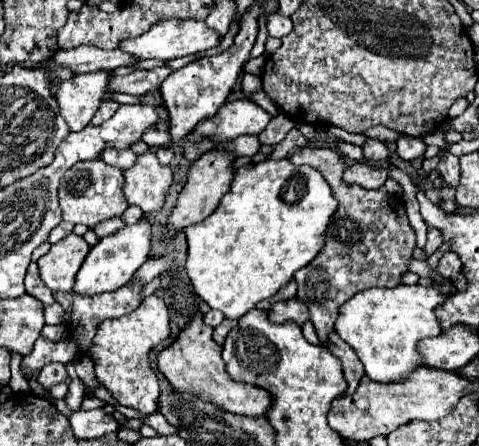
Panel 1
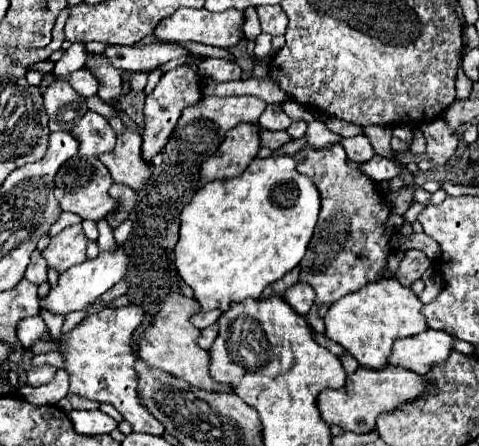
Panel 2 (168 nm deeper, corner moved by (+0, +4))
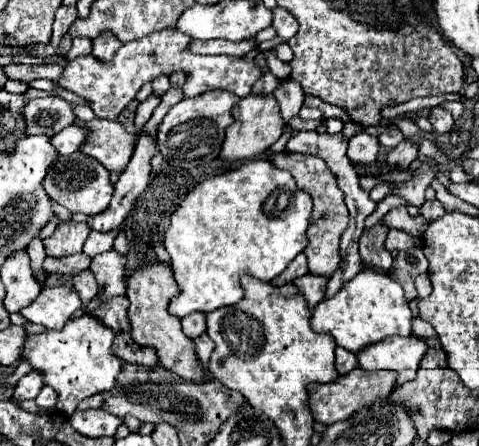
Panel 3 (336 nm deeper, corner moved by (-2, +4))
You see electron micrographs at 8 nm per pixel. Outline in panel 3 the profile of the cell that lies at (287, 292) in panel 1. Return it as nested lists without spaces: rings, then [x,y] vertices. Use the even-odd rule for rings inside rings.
[[[300,253],[288,267],[286,267],[286,271],[280,275],[280,279],[284,281],[284,283],[292,283],[294,279],[298,279],[300,275],[306,275],[308,273],[308,267],[306,267],[306,257]]]

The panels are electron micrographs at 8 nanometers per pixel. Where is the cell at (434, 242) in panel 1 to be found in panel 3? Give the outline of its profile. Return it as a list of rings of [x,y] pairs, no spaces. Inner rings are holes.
[[[418,247],[418,249],[400,251],[394,257],[392,267],[388,269],[388,277],[394,279],[396,283],[400,283],[406,293],[406,299],[412,301],[416,297],[414,279],[426,271],[428,271],[428,259],[424,257],[424,251]]]

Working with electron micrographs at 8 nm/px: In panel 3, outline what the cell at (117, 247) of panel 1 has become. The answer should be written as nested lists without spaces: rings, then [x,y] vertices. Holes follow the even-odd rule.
[[[58,285],[42,289],[30,307],[20,311],[30,323],[44,325],[48,329],[60,329],[82,307],[82,299],[74,287]]]

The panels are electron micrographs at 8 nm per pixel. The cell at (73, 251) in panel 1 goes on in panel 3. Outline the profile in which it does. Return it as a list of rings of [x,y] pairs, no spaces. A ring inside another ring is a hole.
[[[62,223],[56,227],[54,235],[44,239],[44,247],[46,247],[46,255],[50,257],[68,257],[68,255],[76,255],[82,253],[84,241],[88,237],[88,225],[86,223]]]

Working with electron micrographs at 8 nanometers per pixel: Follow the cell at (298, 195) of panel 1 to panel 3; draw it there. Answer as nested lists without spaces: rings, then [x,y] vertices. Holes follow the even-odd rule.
[[[268,159],[244,161],[240,167],[216,177],[208,177],[186,195],[182,205],[170,217],[170,229],[164,237],[164,247],[172,257],[174,279],[180,287],[180,295],[172,299],[170,311],[178,317],[186,317],[194,311],[210,313],[218,307],[236,305],[244,297],[240,279],[244,275],[260,281],[272,281],[288,263],[300,255],[308,243],[308,223],[312,215],[312,197],[296,185],[288,171],[278,169]]]

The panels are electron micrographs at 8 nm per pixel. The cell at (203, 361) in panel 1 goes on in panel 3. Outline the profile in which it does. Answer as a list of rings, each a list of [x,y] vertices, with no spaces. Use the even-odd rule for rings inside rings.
[[[162,263],[144,265],[138,273],[134,273],[128,279],[126,297],[130,301],[128,317],[130,317],[130,323],[132,323],[132,339],[140,347],[156,349],[158,363],[162,363],[162,367],[174,371],[182,379],[188,379],[188,381],[194,381],[194,383],[206,383],[208,381],[206,371],[204,371],[202,363],[196,359],[196,351],[192,347],[194,341],[184,335],[182,325],[180,325],[180,317],[176,317],[168,311],[170,299],[174,299],[180,293],[178,289],[180,287],[178,287],[178,283],[172,275],[172,269],[168,269]]]

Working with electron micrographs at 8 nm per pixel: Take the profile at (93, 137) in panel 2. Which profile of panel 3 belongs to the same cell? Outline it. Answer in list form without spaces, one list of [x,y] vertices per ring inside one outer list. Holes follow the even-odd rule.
[[[70,125],[66,129],[62,129],[60,133],[56,133],[52,137],[54,147],[58,149],[60,155],[72,155],[76,151],[80,151],[80,147],[84,145],[84,139],[88,137],[88,129],[82,125]]]

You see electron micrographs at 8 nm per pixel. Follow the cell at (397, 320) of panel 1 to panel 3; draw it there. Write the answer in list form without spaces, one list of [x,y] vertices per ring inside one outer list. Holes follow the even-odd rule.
[[[360,271],[338,291],[336,297],[316,305],[312,311],[312,329],[332,335],[340,347],[358,353],[390,335],[412,335],[412,319],[414,315],[408,307],[404,291],[396,281],[374,271]]]

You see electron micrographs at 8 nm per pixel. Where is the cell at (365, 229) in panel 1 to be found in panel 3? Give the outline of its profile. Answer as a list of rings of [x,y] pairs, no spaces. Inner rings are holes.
[[[288,151],[276,153],[276,155],[272,155],[272,163],[278,169],[290,171],[292,177],[296,179],[298,187],[304,187],[304,191],[308,191],[312,195],[314,213],[312,213],[310,227],[308,227],[310,241],[308,241],[308,247],[304,249],[304,255],[308,259],[308,273],[332,277],[336,273],[336,269],[340,269],[340,263],[342,263],[340,237],[348,229],[348,221],[350,221],[344,193],[338,187],[336,175],[330,171],[330,167],[326,165],[324,159],[314,157],[314,155],[304,155],[304,153],[288,153]]]

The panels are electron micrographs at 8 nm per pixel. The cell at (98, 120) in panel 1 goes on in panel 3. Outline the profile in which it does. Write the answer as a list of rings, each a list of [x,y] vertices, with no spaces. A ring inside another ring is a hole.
[[[102,35],[102,37],[98,37],[96,41],[92,41],[94,43],[94,55],[98,55],[98,59],[104,59],[104,61],[108,61],[108,59],[112,59],[112,55],[116,55],[116,51],[122,47],[122,43],[112,35]]]

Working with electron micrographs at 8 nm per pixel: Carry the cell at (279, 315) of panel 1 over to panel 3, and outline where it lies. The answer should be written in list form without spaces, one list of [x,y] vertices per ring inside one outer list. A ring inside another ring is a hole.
[[[310,273],[294,281],[294,285],[300,289],[300,293],[304,295],[304,299],[306,299],[306,303],[308,303],[310,309],[316,307],[316,303],[322,301],[322,297],[324,297],[324,289],[326,289],[326,283],[328,283],[326,277],[310,275]]]

